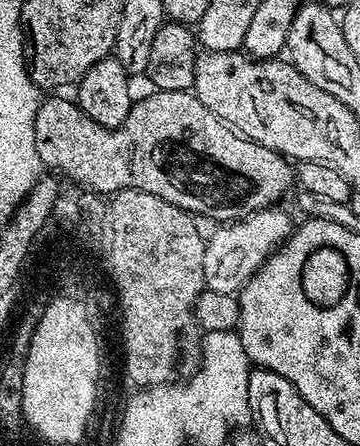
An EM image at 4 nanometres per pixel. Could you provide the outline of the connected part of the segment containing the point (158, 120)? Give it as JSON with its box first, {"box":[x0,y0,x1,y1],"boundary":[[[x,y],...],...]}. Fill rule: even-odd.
{"box":[33,89,296,223],"boundary":[[[159,89],[151,92],[151,97],[146,97],[143,101],[135,100],[131,104],[128,115],[124,119],[122,125],[106,126],[97,123],[87,113],[83,112],[77,105],[75,100],[64,99],[62,97],[43,98],[36,113],[36,122],[33,123],[33,130],[35,132],[36,151],[40,155],[40,159],[45,168],[58,169],[62,174],[72,179],[79,188],[89,190],[99,195],[113,195],[122,189],[143,189],[152,195],[156,195],[160,199],[170,201],[174,205],[186,210],[191,215],[202,214],[210,216],[219,223],[231,223],[245,220],[246,217],[252,216],[262,209],[268,209],[279,204],[278,200],[289,191],[293,185],[296,185],[296,169],[294,169],[289,160],[282,154],[264,147],[260,143],[250,141],[248,138],[242,136],[241,133],[235,133],[230,126],[225,125],[220,118],[212,115],[212,111],[208,111],[208,107],[204,107],[204,103],[200,103],[200,99],[193,92],[181,89],[180,91],[164,91]]]}

